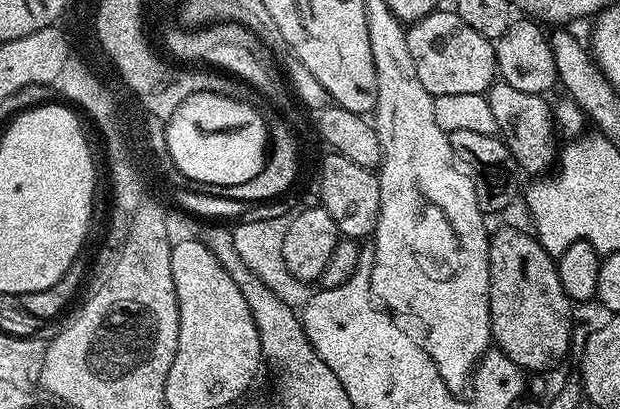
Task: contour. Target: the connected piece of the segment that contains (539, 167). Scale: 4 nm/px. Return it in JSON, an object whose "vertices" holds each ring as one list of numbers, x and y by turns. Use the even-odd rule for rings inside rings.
{"vertices":[[500,80,494,81,487,91,491,116,495,116,497,134,511,152,518,167,531,174,541,176,546,173,549,165,555,162,553,150,553,134,555,135,555,114,545,103,546,99,539,94,519,92,519,88,511,88,511,84]]}

